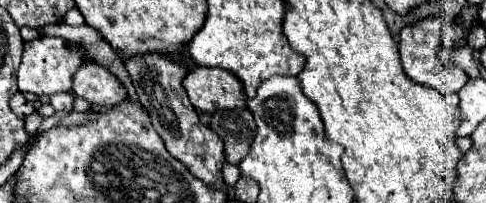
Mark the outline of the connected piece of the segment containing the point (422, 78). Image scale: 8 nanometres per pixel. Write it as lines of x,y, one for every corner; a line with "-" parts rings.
431,17
431,19
423,19
415,25
403,27
399,33
399,55
401,55
401,65
405,75
423,85
423,87
431,87
437,89
441,95
449,95
453,91
459,91
465,83
467,83
467,73
455,65
443,65
437,59
437,51
441,47
441,27
445,25
445,21
441,17

